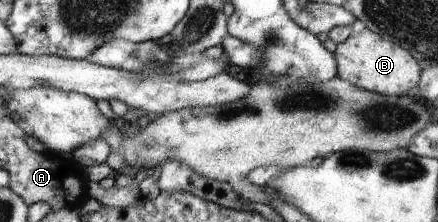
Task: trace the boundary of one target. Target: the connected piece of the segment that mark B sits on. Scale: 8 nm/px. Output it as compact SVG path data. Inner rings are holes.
M367 28L354 32L343 43L337 44L334 53L338 60L338 77L382 96L408 94L411 88L417 86L421 77L420 64L407 50Z

